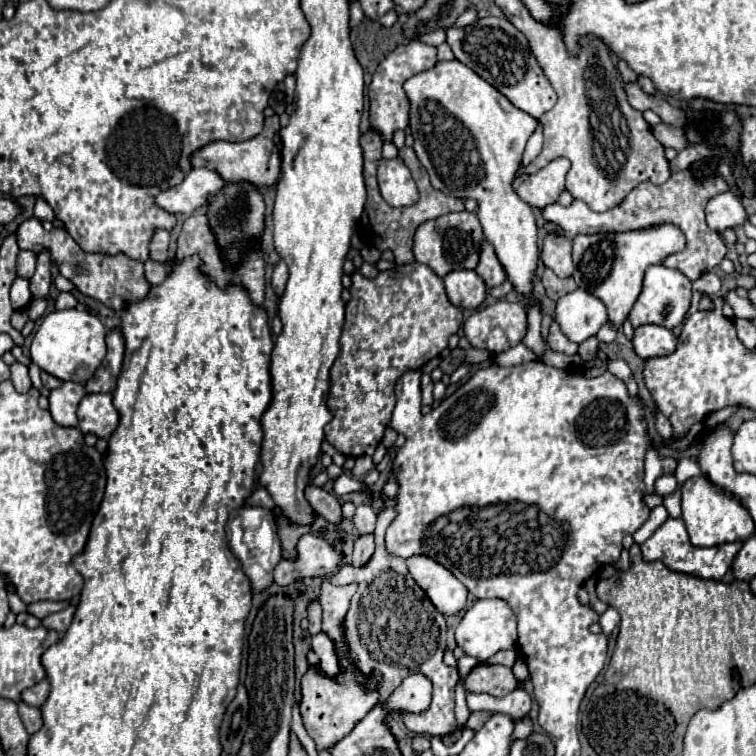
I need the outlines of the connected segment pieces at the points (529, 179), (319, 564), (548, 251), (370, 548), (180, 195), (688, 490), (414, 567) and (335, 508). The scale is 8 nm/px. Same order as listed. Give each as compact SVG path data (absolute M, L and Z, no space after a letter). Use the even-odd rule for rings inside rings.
M556 158L548 166L540 168L536 174L530 174L524 178L520 184L520 194L522 200L526 200L534 208L546 208L558 200L558 196L566 190L564 178L566 172L570 170L570 160L568 158Z
M304 534L296 544L296 558L282 558L274 570L274 580L288 586L298 578L332 574L340 564L340 554L320 536Z
M546 234L540 258L546 264L546 268L550 268L560 278L570 276L574 270L574 266L572 266L572 244L564 236Z
M362 534L354 542L354 558L352 566L362 566L374 554L374 534Z
M192 168L186 180L178 188L170 188L156 196L156 204L168 212L190 216L196 210L202 210L210 196L216 196L226 186L224 178L210 168Z
M704 476L688 478L682 488L682 520L686 524L692 546L718 546L724 542L746 540L754 534L754 522L748 510L730 494L722 492Z
M416 554L406 560L416 584L428 594L432 604L444 614L458 614L466 606L468 588L442 564L430 556Z
M310 482L310 484L306 484L304 496L310 502L310 506L316 510L318 516L326 518L328 522L340 522L340 518L342 518L340 504L332 494L328 494L326 490L322 490Z

